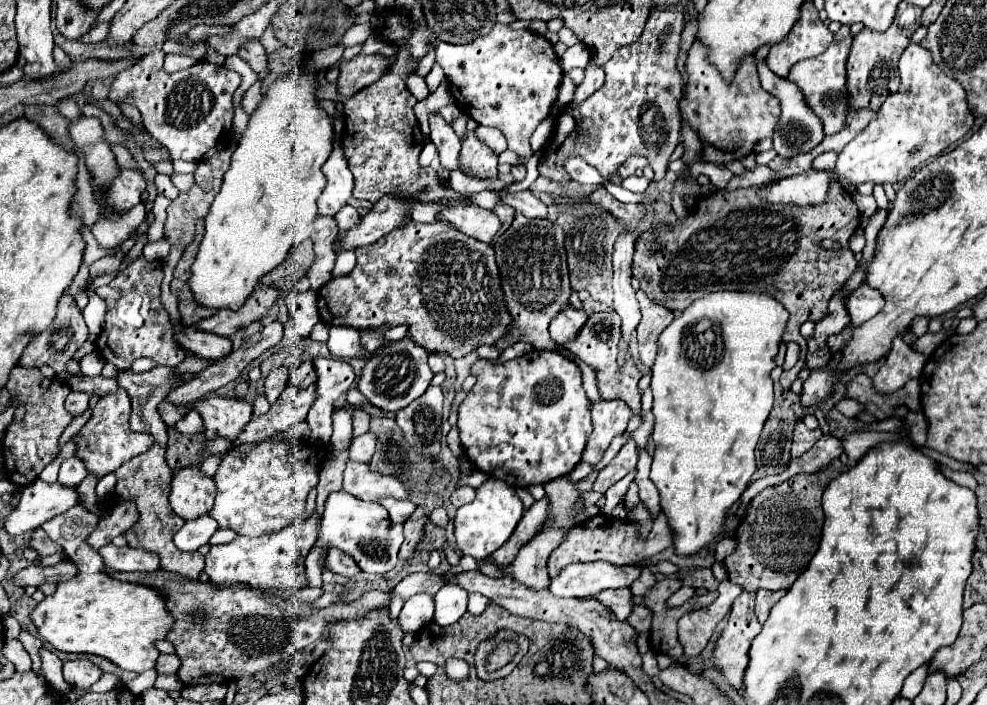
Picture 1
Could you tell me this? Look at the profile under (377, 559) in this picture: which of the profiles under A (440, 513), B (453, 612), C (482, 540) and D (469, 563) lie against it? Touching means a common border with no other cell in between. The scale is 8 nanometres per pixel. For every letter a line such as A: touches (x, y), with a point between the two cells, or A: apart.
A: apart
B: apart
C: apart
D: apart

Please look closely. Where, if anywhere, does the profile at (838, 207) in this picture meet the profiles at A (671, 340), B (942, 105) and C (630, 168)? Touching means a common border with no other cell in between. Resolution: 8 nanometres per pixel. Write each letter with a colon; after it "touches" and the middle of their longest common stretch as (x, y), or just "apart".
A: touches (752, 291)
B: touches (794, 204)
C: apart

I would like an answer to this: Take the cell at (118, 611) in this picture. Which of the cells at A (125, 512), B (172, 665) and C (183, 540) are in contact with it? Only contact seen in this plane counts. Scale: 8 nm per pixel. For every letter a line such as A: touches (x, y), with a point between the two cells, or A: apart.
A: touches (88, 536)
B: touches (156, 660)
C: apart

